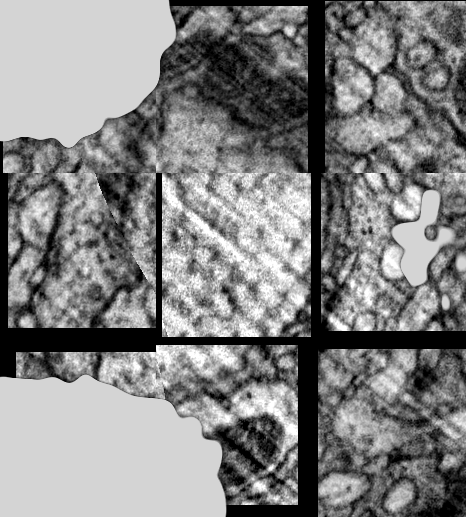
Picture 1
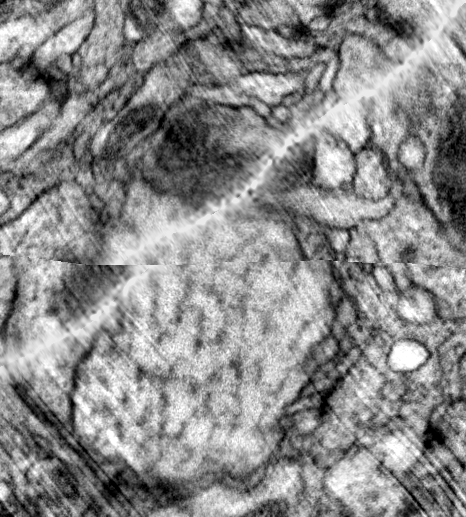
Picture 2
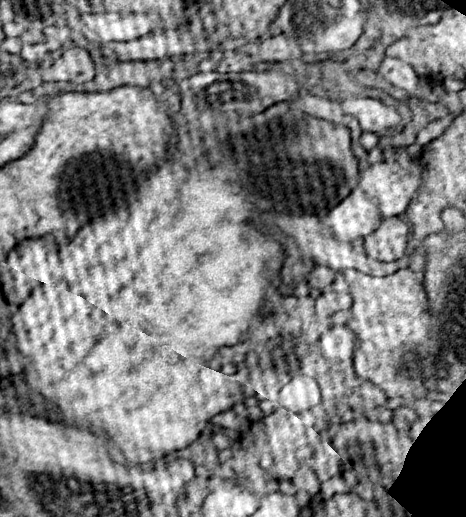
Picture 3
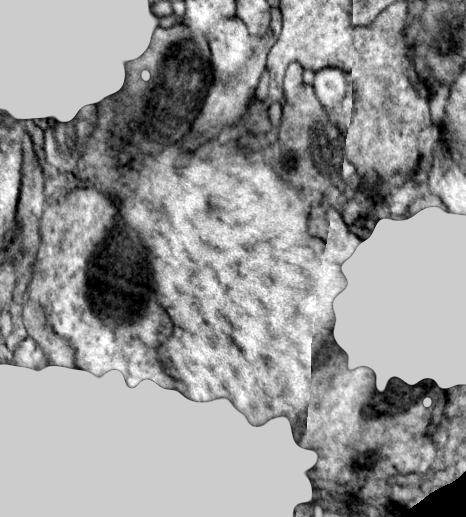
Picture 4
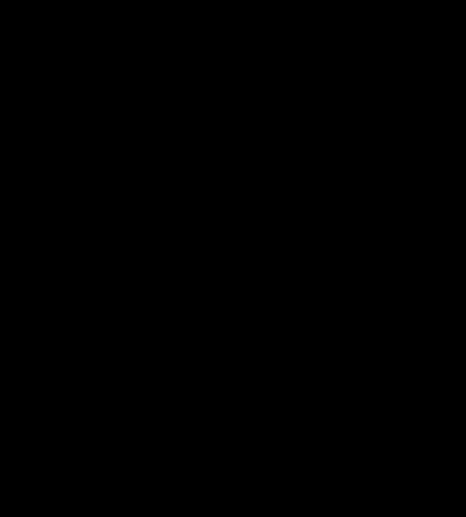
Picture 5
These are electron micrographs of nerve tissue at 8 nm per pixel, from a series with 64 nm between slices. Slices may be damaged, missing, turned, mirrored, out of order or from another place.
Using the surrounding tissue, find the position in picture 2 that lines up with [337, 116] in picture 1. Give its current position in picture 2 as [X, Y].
[320, 186]

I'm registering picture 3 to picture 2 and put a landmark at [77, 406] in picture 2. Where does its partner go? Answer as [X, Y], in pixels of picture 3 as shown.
[33, 296]

